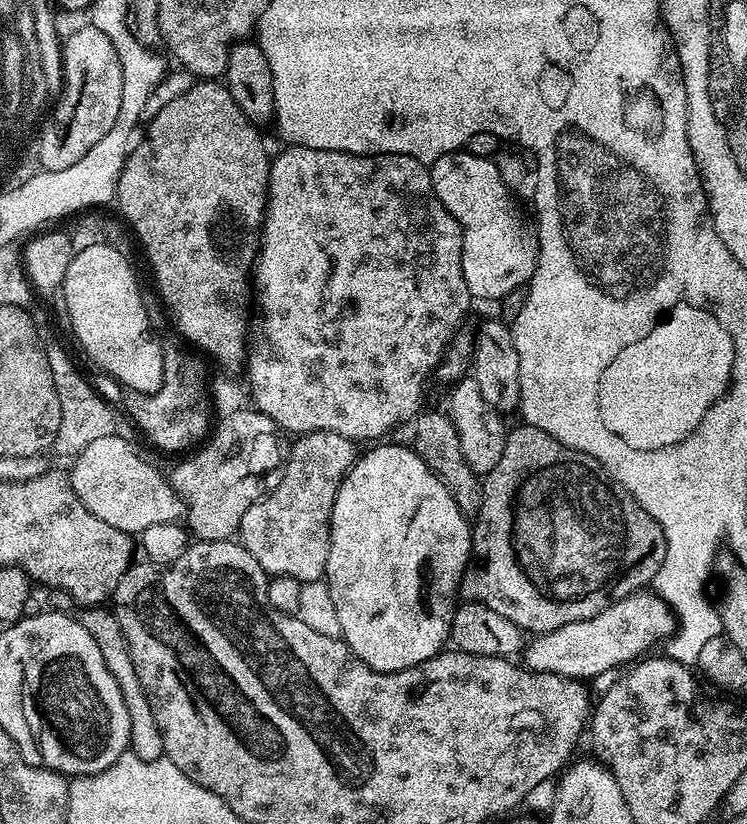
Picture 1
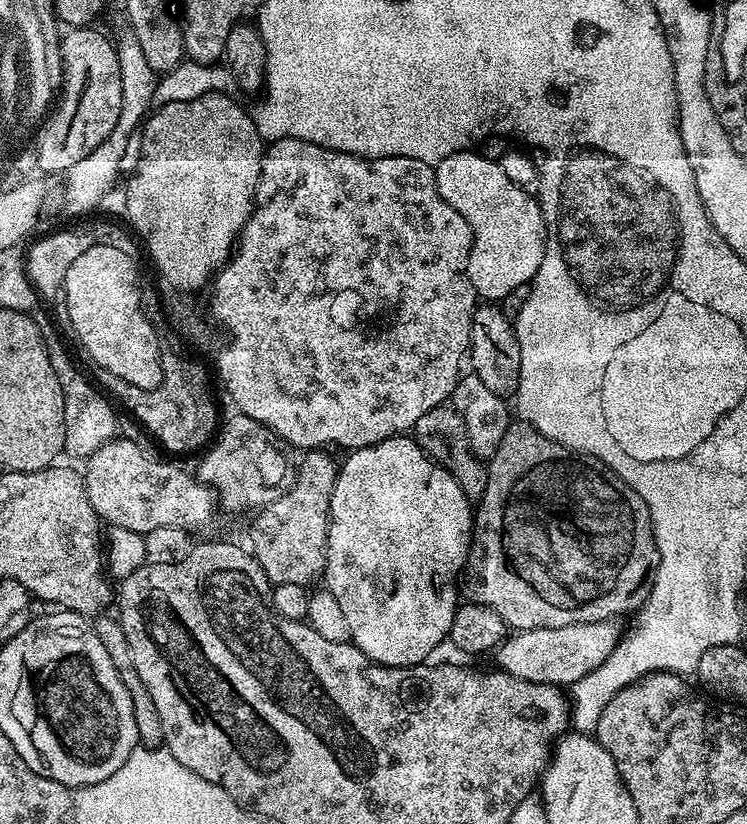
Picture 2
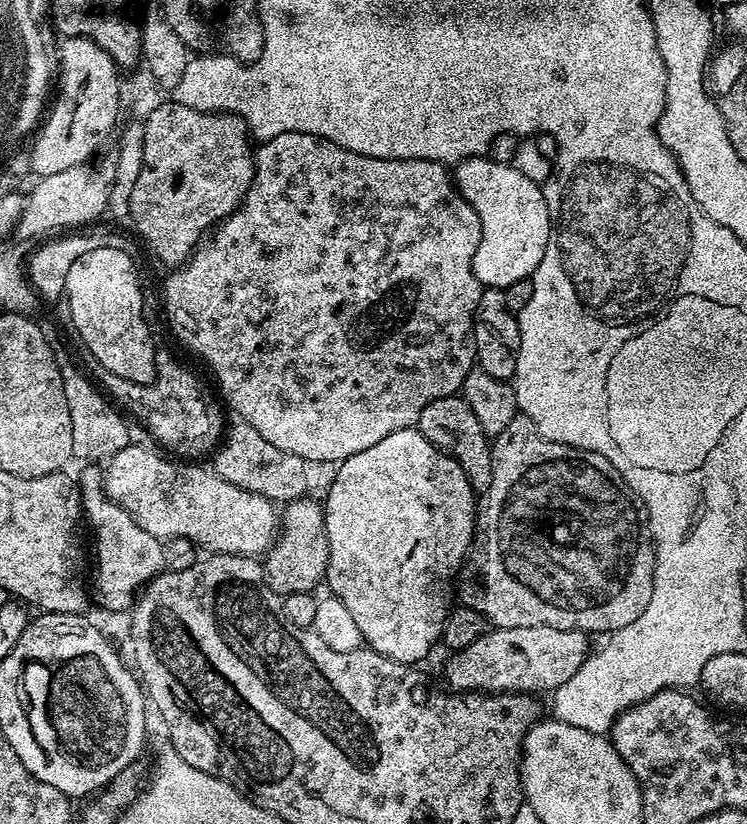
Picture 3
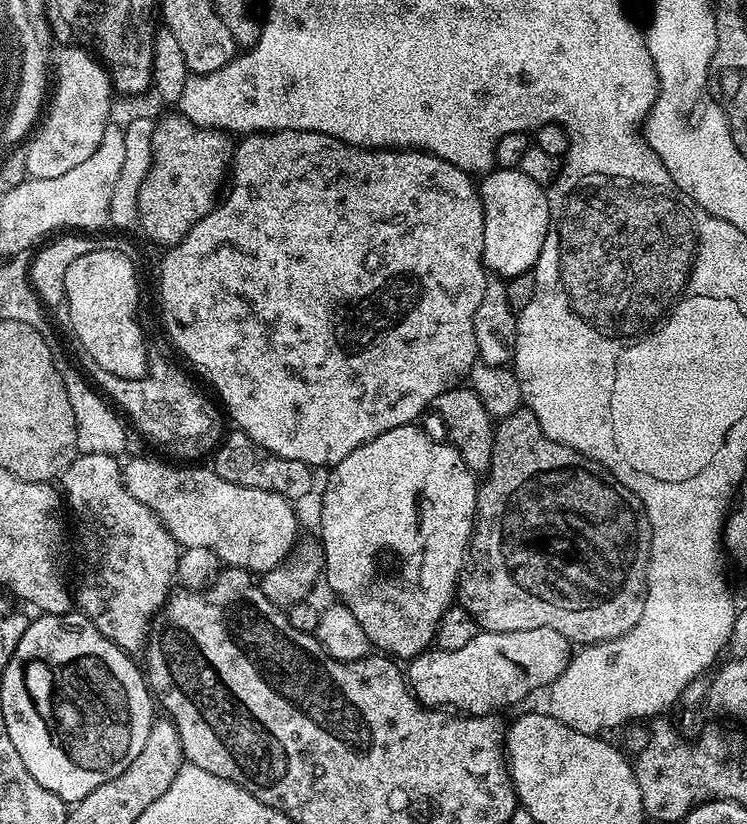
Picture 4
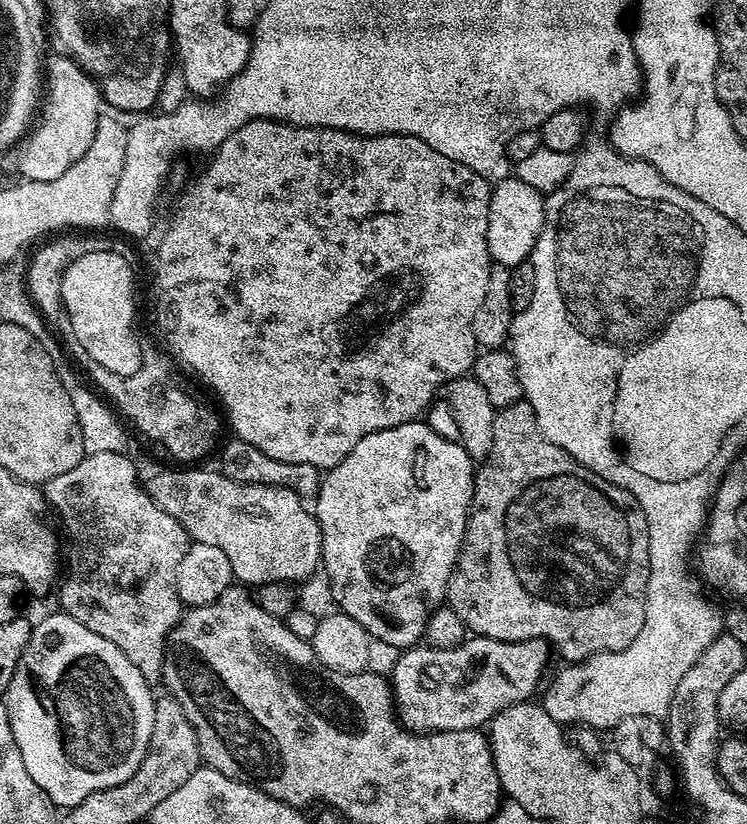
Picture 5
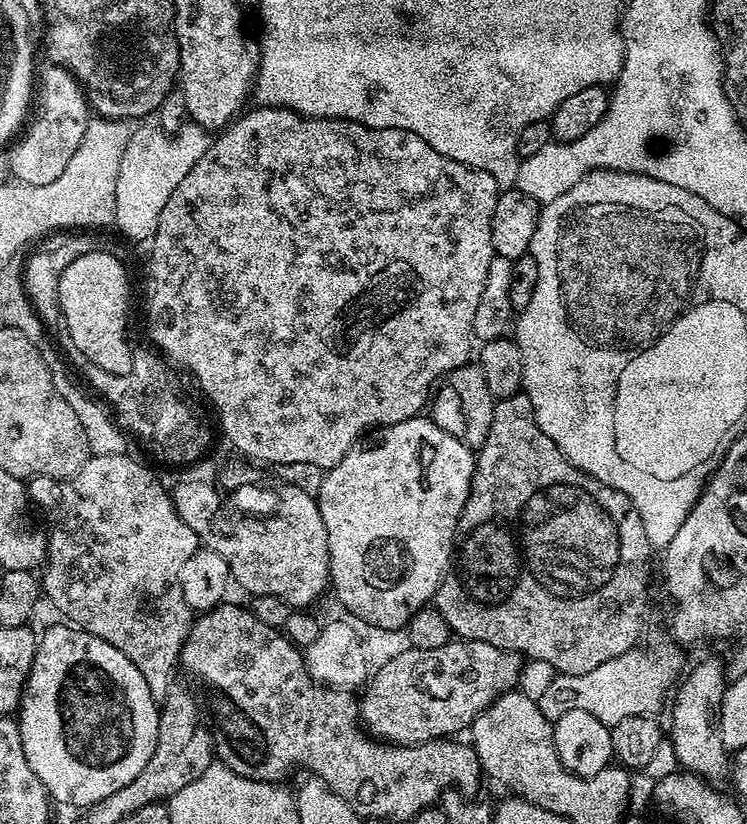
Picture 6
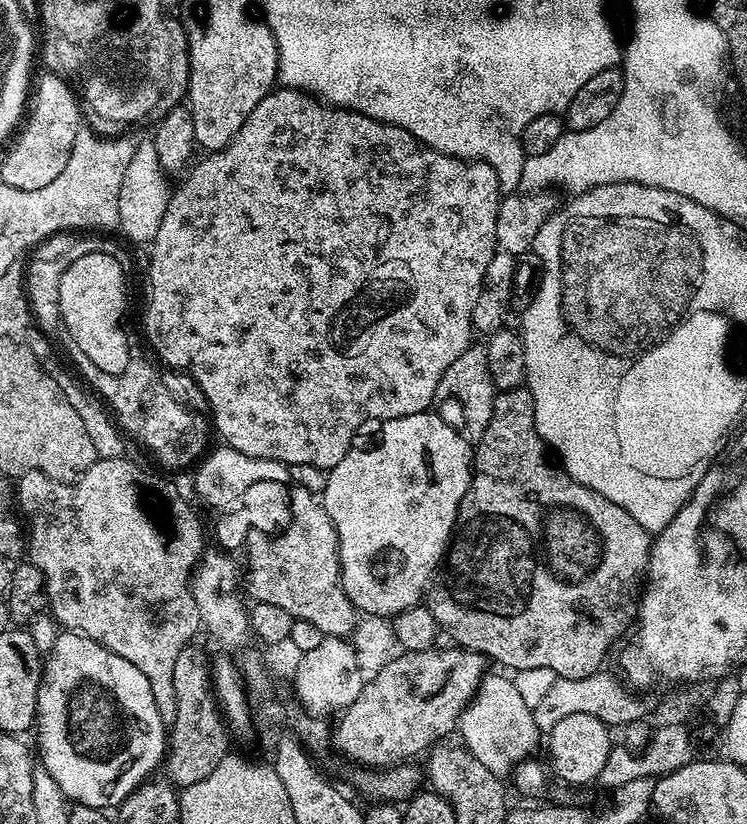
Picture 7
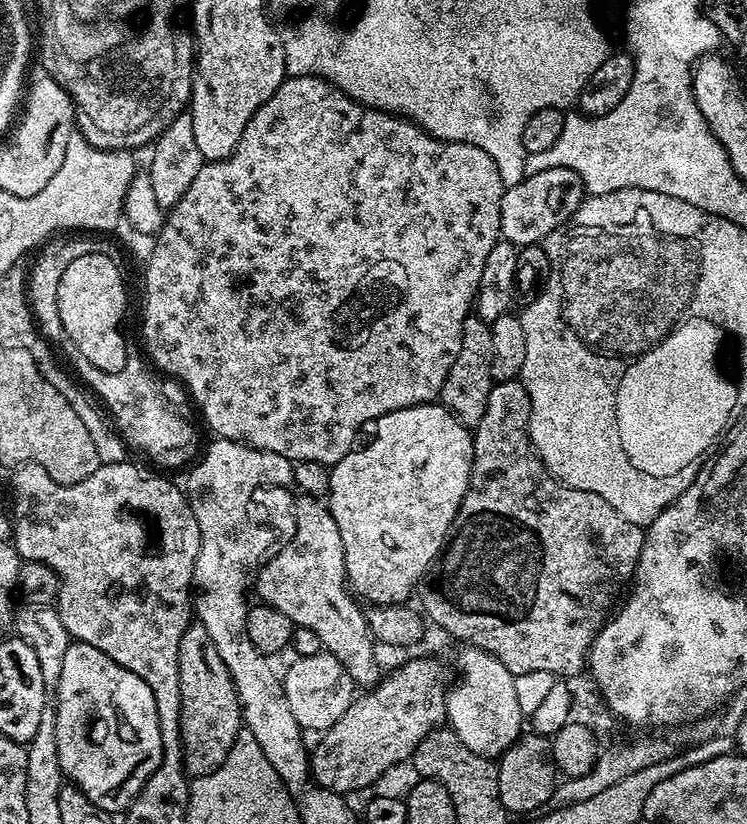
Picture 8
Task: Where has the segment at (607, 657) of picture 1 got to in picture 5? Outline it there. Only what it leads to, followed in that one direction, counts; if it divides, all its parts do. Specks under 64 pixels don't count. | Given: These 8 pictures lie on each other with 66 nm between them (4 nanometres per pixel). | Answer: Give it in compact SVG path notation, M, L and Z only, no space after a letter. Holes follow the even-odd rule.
M477 635L464 639L453 648L413 646L397 655L400 657L390 671L396 715L409 732L421 734L483 729L502 710L533 699L532 691L541 687L540 675L548 664L548 652L550 653L549 645L543 640L502 642Z

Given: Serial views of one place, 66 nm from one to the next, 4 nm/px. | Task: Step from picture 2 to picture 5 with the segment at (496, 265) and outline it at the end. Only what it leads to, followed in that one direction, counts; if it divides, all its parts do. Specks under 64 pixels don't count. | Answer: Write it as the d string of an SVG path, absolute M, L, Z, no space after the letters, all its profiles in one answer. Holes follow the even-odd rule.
M509 178L492 189L490 198L490 218L486 230L486 242L497 265L509 270L515 269L515 264L520 264L531 257L534 246L544 229L544 213L546 200L541 193L532 186L526 186L526 182Z

